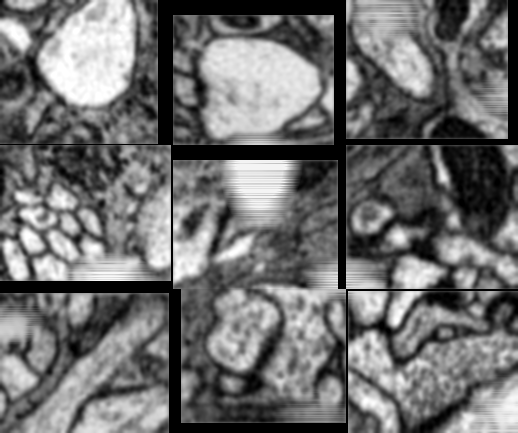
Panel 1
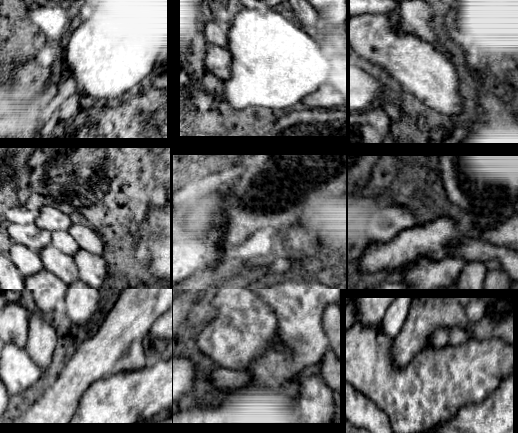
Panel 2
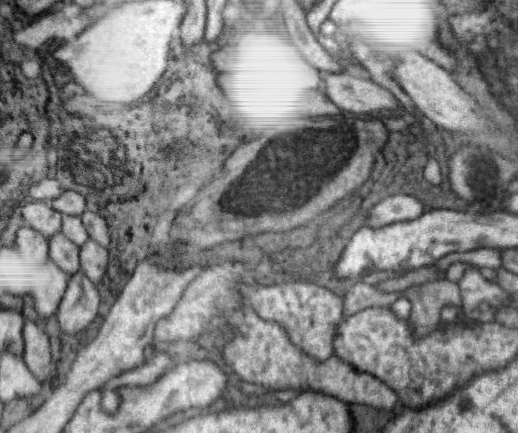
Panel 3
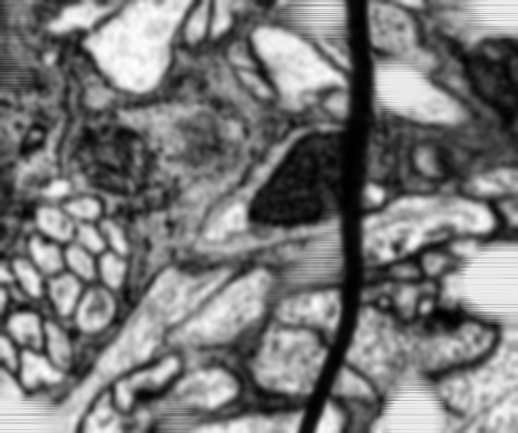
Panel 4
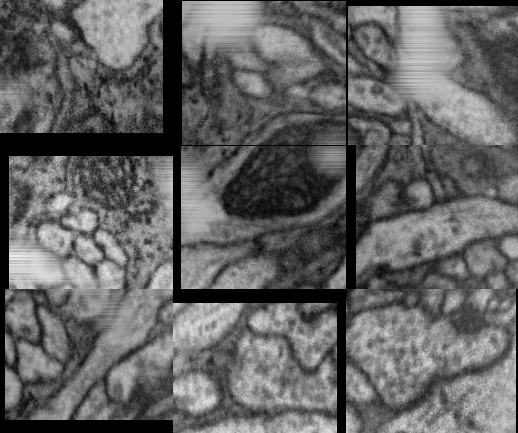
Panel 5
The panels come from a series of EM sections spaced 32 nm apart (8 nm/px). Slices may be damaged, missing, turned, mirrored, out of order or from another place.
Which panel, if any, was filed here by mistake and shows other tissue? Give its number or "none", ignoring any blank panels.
none

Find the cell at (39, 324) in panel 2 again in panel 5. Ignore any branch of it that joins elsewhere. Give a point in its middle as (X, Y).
(56, 342)

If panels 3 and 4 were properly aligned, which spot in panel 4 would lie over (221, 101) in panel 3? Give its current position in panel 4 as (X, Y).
(239, 98)

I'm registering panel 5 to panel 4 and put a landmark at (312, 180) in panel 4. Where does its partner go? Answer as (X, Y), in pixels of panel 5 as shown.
(284, 172)

